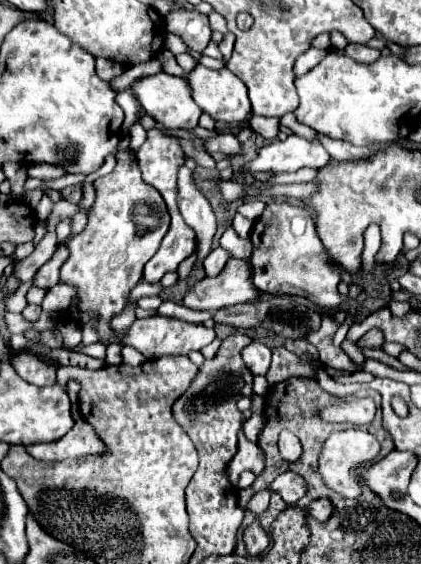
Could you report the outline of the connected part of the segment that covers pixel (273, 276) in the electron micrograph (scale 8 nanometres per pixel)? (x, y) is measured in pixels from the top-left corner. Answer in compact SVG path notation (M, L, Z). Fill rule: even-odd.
M288 202L266 204L262 216L254 220L250 240L254 246L250 258L254 266L254 284L260 292L304 296L330 310L340 306L342 298L338 294L338 282L342 268L330 260L306 206L294 206Z

